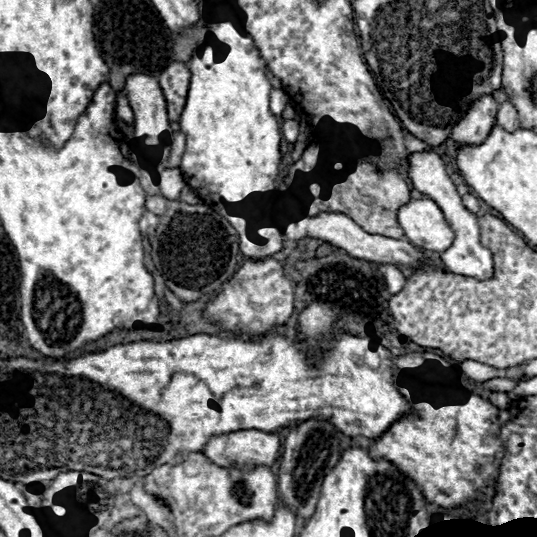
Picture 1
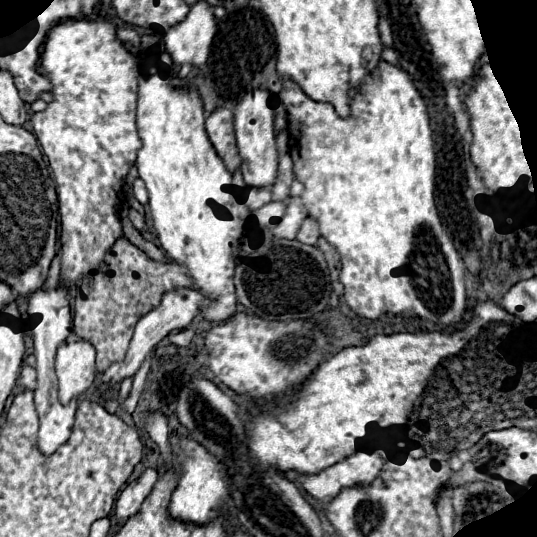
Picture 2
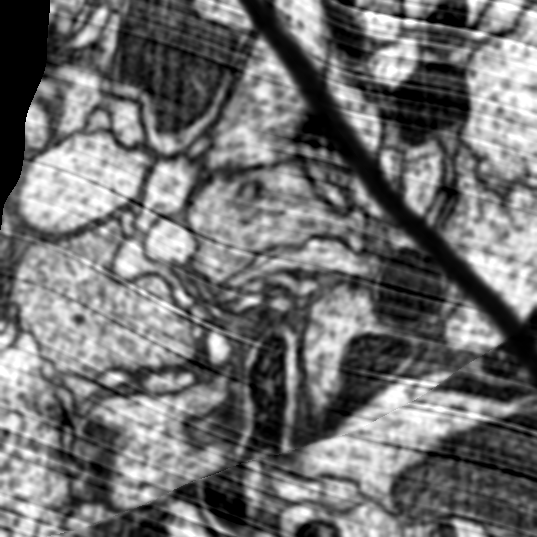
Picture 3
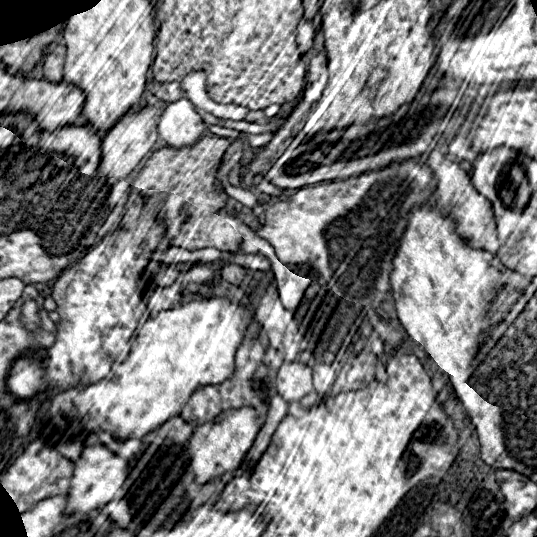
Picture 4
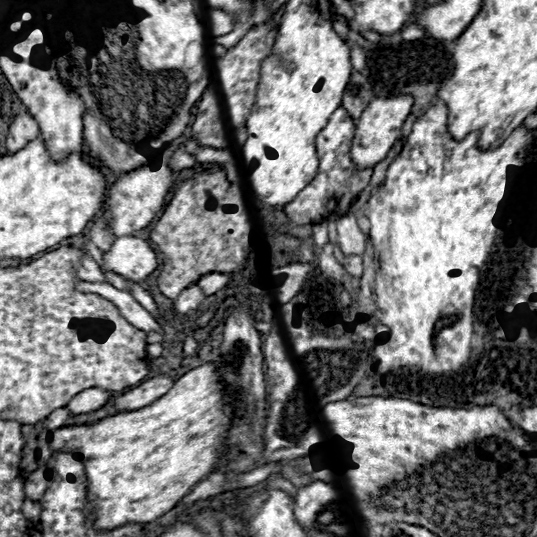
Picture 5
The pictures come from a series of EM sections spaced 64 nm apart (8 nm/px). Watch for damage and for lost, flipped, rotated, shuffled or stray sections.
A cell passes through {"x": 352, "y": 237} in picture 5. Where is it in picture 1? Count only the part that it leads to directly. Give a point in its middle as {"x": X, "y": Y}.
{"x": 172, "y": 181}

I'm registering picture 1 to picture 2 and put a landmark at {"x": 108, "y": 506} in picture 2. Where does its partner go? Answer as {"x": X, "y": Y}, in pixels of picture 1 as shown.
{"x": 450, "y": 355}

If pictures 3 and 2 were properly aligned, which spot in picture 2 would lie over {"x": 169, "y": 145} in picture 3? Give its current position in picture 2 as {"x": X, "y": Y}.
{"x": 35, "y": 271}

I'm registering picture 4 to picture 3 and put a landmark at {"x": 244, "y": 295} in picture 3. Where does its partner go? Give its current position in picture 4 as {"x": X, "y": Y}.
{"x": 241, "y": 159}

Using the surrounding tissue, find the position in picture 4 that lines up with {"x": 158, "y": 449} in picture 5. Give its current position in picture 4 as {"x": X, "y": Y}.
{"x": 373, "y": 76}

